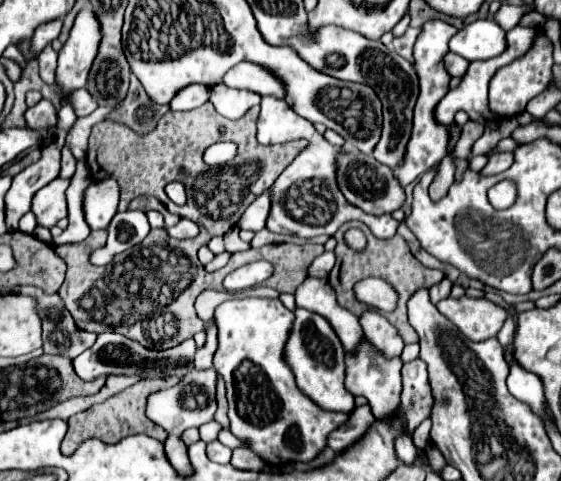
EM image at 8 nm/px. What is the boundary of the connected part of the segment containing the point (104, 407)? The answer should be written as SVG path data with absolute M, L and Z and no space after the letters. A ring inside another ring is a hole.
M145 378L129 388L125 388L125 392L121 394L115 394L113 398L105 400L103 404L95 404L91 406L89 410L85 412L79 412L75 416L69 418L69 430L67 430L67 436L63 438L63 446L61 446L61 452L63 454L73 454L77 450L77 446L87 440L87 438L99 438L107 444L115 444L119 442L121 438L125 436L131 436L131 434L147 434L155 440L161 440L165 442L165 430L157 424L153 424L147 416L145 416L145 400L149 394L153 392L159 392L163 388L169 388L173 382L173 378Z

